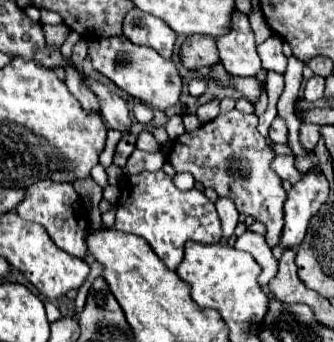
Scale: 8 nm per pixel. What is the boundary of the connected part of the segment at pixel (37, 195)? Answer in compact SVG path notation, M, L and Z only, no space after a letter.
M36 182L34 186L26 188L26 198L16 208L18 216L30 222L36 222L46 228L52 242L62 248L64 252L84 258L86 256L86 236L88 236L88 220L86 220L86 208L82 204L82 198L76 194L72 184L68 182Z

